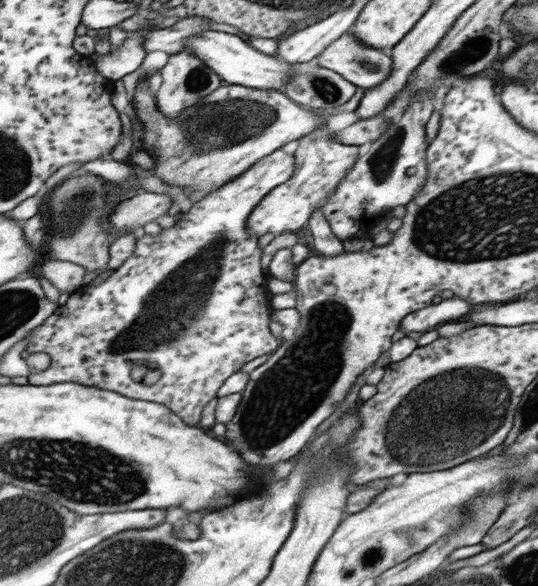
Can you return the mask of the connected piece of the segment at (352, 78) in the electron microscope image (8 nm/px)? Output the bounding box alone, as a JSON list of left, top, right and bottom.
[318,32,393,90]

